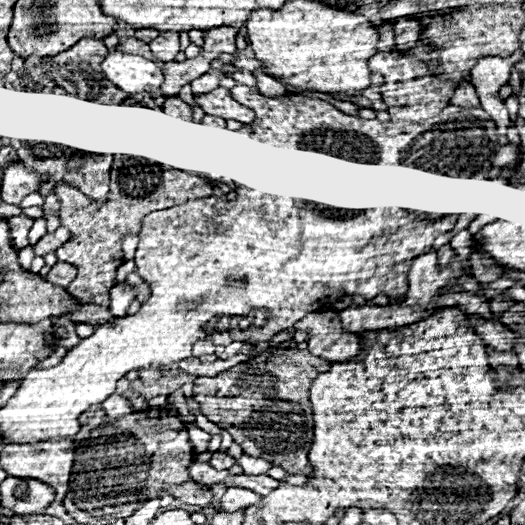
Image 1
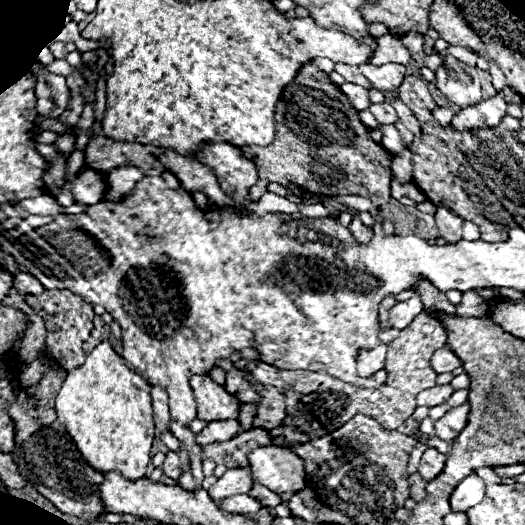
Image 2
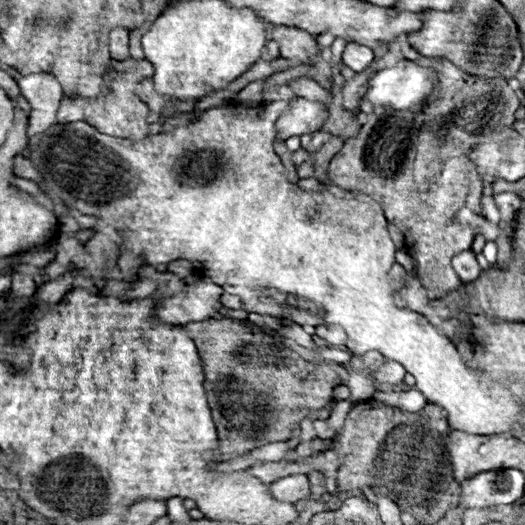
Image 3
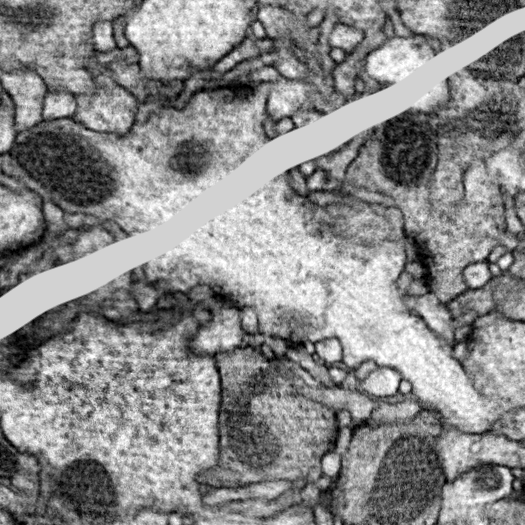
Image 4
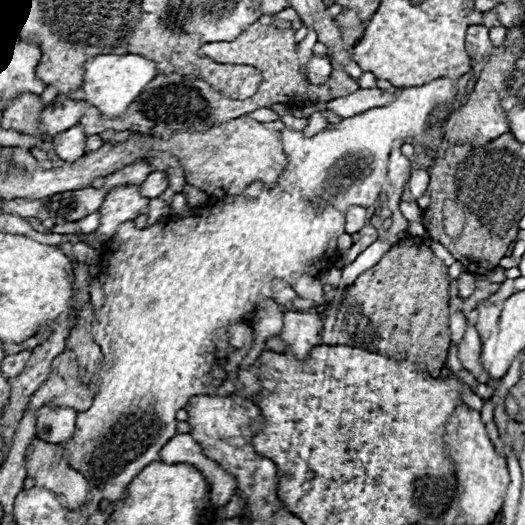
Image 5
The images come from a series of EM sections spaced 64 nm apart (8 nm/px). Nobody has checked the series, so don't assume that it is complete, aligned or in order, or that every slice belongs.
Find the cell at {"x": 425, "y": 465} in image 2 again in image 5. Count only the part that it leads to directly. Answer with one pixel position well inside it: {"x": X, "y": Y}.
{"x": 218, "y": 5}

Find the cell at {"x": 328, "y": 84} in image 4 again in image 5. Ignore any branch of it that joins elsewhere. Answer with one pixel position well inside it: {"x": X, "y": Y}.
{"x": 135, "y": 173}

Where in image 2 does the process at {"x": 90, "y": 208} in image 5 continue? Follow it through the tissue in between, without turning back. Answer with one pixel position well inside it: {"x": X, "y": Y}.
{"x": 216, "y": 431}

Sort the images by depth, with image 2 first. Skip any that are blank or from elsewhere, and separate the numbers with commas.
2, 1, 3, 4, 5

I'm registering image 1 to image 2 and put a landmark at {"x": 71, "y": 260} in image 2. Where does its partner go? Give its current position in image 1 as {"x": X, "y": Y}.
{"x": 437, "y": 147}

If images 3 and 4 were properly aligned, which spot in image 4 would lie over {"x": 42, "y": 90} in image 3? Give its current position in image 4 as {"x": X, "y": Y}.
{"x": 26, "y": 87}

